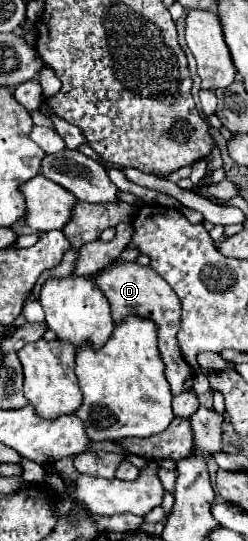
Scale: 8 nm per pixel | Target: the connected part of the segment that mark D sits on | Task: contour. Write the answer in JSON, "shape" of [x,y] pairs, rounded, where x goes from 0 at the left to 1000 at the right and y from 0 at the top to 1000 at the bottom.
{"shape":[[[456,484],[440,495],[415,495],[375,510],[383,525],[407,532],[407,540],[431,547],[456,577],[456,591],[480,599],[512,584],[552,580],[609,588],[633,599],[633,621],[641,621],[641,651],[665,669],[665,695],[690,710],[690,725],[722,728],[730,721],[762,717],[778,710],[778,688],[754,677],[754,669],[730,658],[722,636],[714,636],[714,614],[730,595],[730,558],[714,543],[673,529],[673,521],[609,495],[609,492],[560,492],[552,484]]]}

